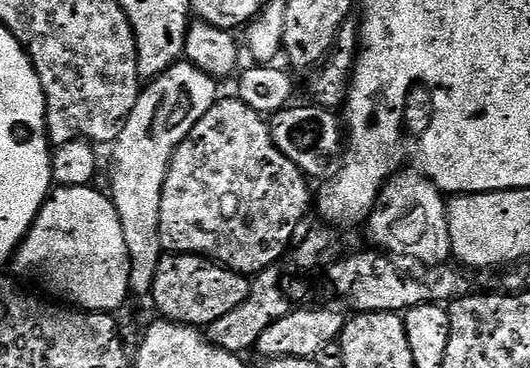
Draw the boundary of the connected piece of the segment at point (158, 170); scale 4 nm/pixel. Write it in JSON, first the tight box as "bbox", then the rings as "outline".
{"bbox":[111,60,219,295],"outline":[[[188,60],[175,63],[138,94],[123,132],[119,132],[116,142],[112,143],[111,197],[123,228],[123,240],[127,240],[129,288],[134,295],[148,295],[152,291],[155,272],[163,257],[159,208],[163,204],[163,184],[167,180],[169,161],[191,128],[195,128],[219,101],[217,86],[218,79],[212,78],[208,70],[202,70]]]}

